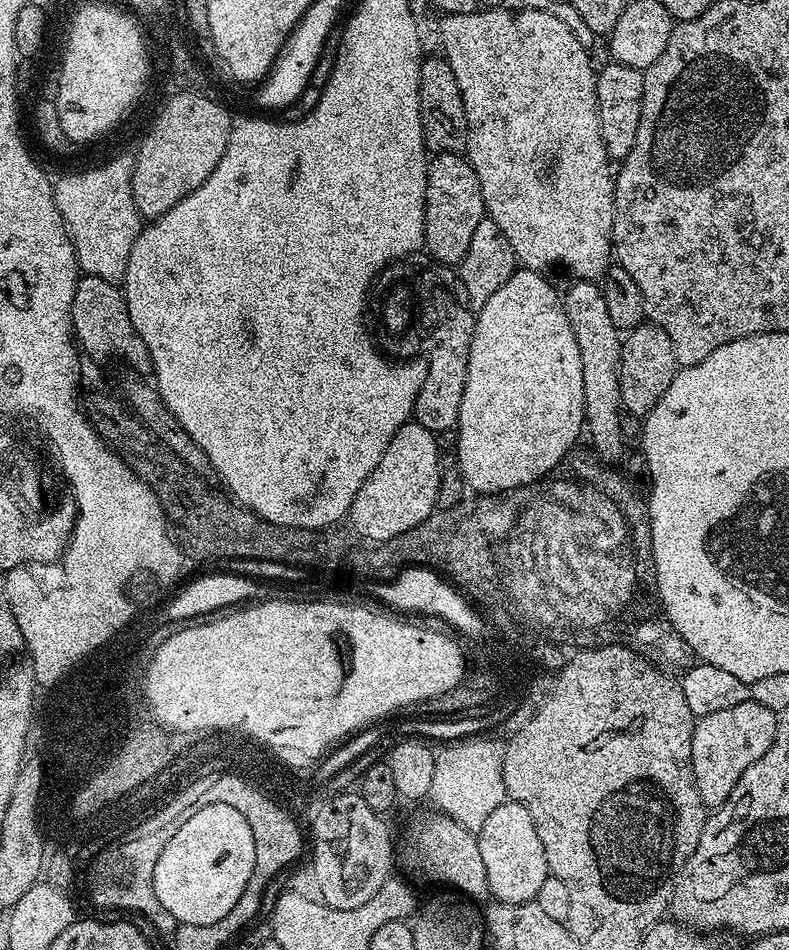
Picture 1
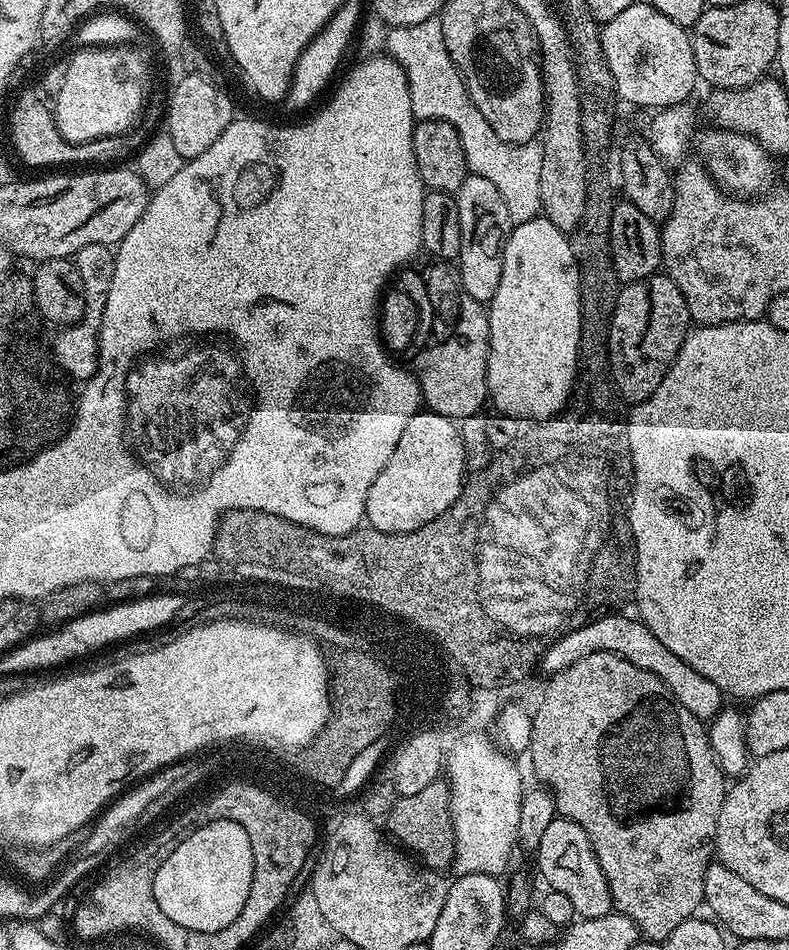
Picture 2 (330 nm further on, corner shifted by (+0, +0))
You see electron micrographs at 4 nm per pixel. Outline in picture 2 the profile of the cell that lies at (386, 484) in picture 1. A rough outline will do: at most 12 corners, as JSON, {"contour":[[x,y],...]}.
{"contour":[[421,410],[366,494],[367,523],[413,532],[466,483],[461,425]]}

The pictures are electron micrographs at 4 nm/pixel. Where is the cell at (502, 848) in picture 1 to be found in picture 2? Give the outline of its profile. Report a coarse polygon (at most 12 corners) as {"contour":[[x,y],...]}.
{"contour":[[550,822],[534,851],[547,887],[577,917],[613,911],[578,822]]}

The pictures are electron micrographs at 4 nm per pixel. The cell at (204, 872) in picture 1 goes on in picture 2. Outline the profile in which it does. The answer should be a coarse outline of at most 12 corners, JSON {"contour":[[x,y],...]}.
{"contour":[[215,820],[154,874],[162,914],[230,926],[250,894],[250,838]]}

